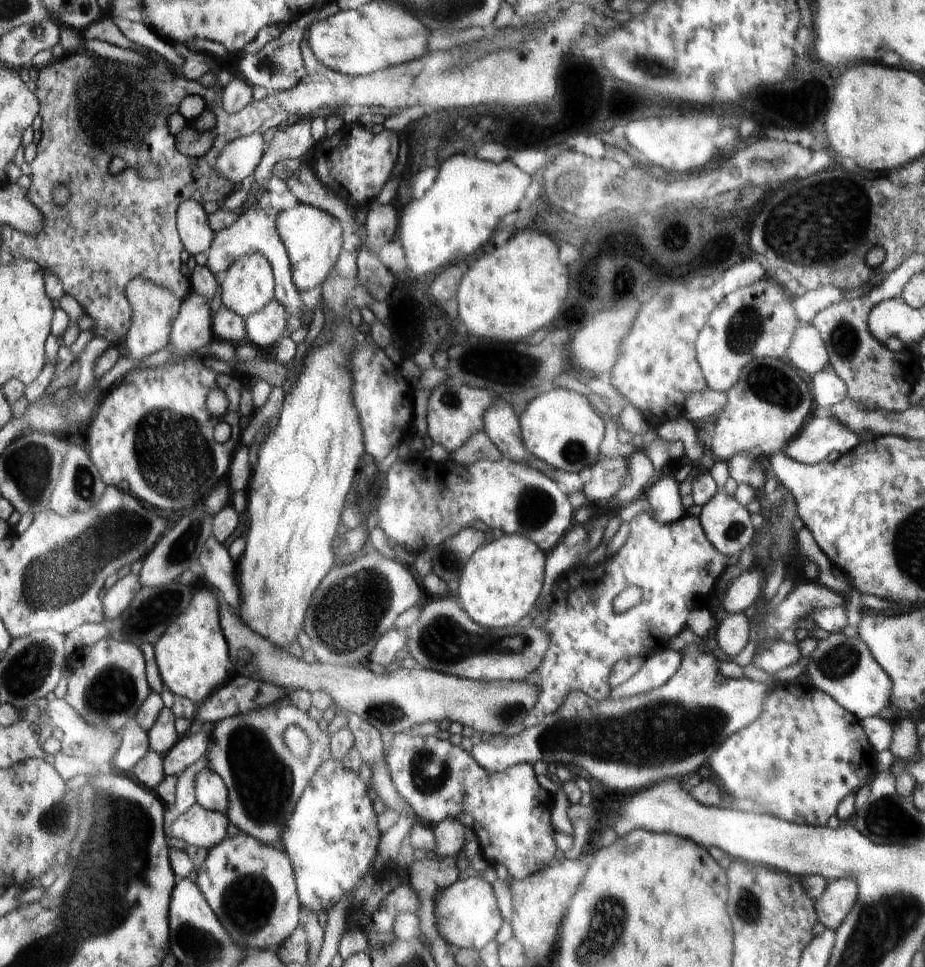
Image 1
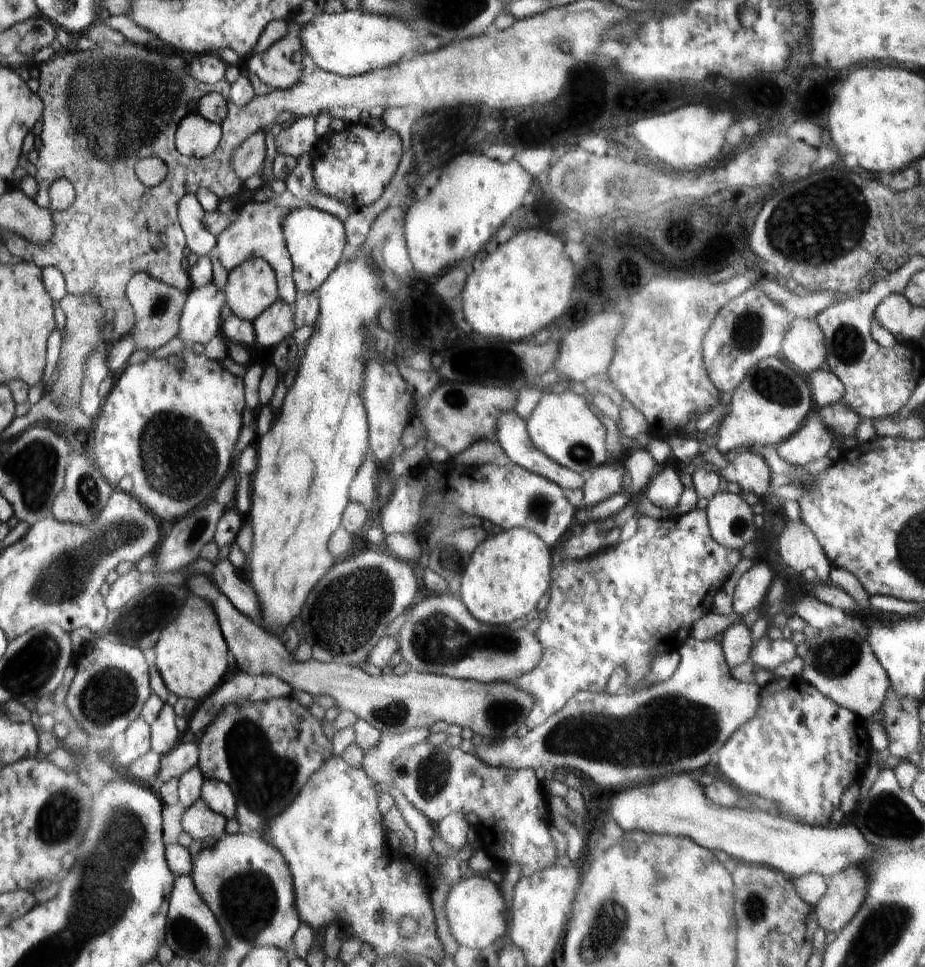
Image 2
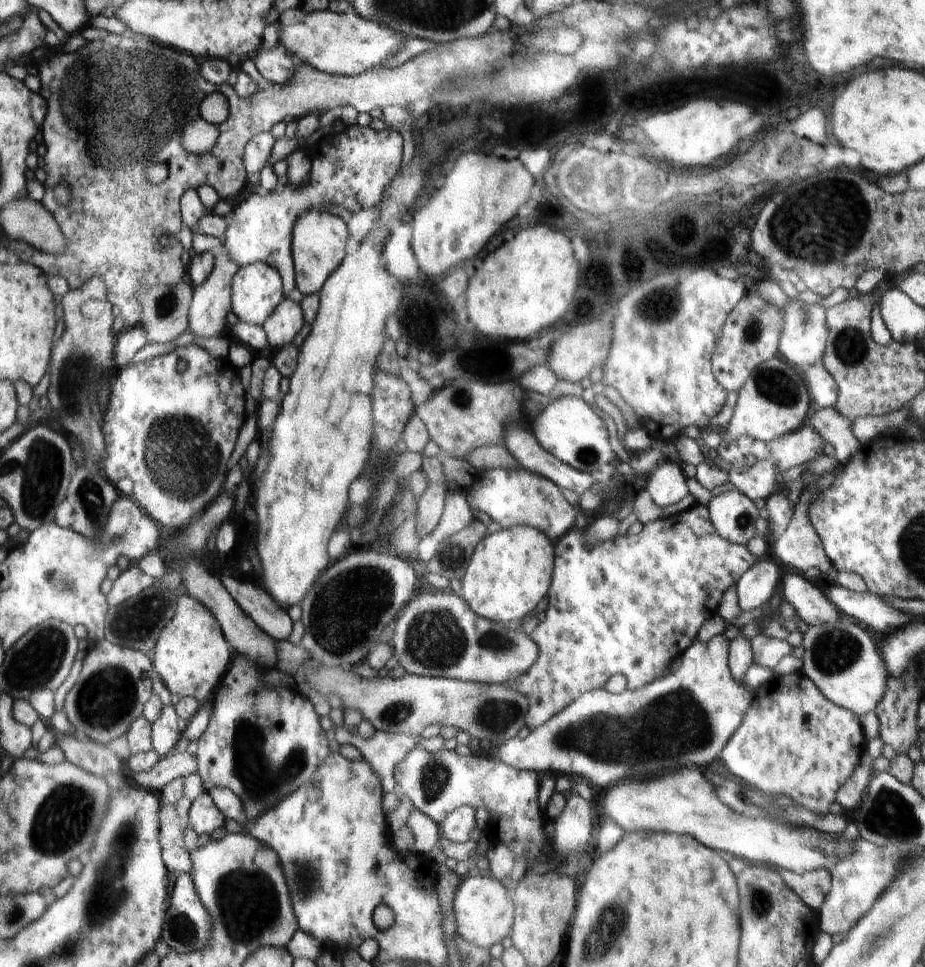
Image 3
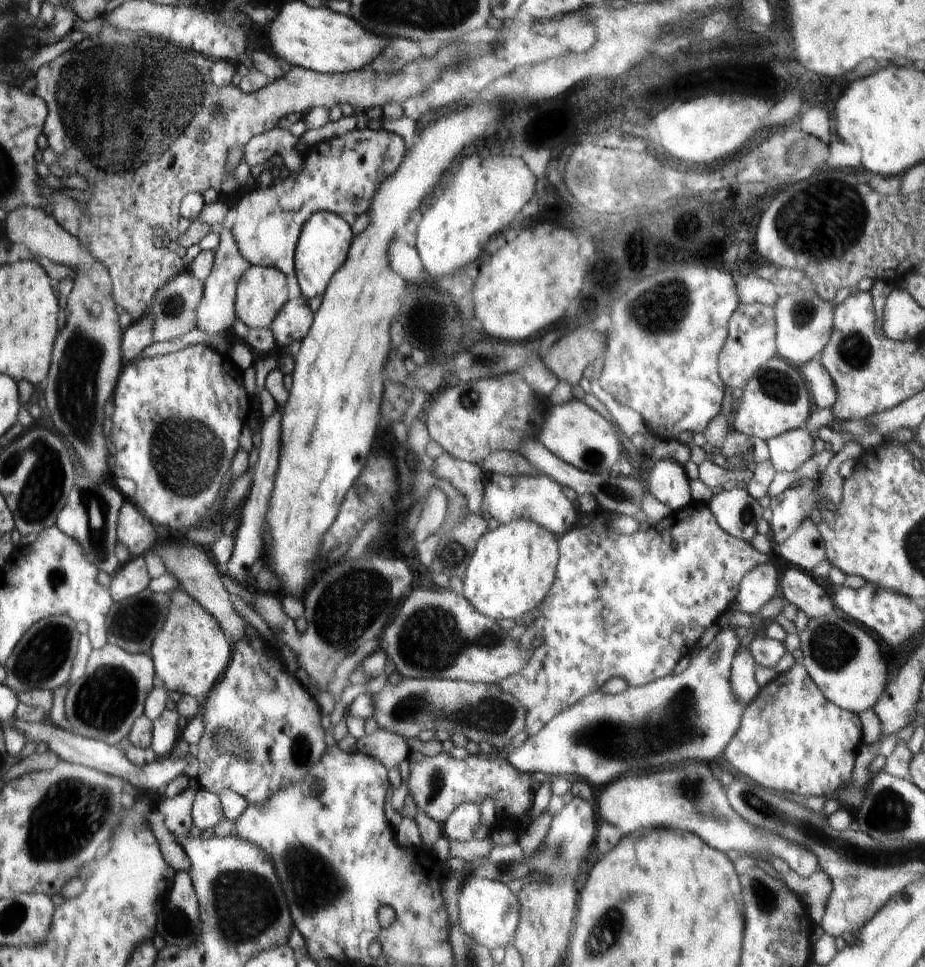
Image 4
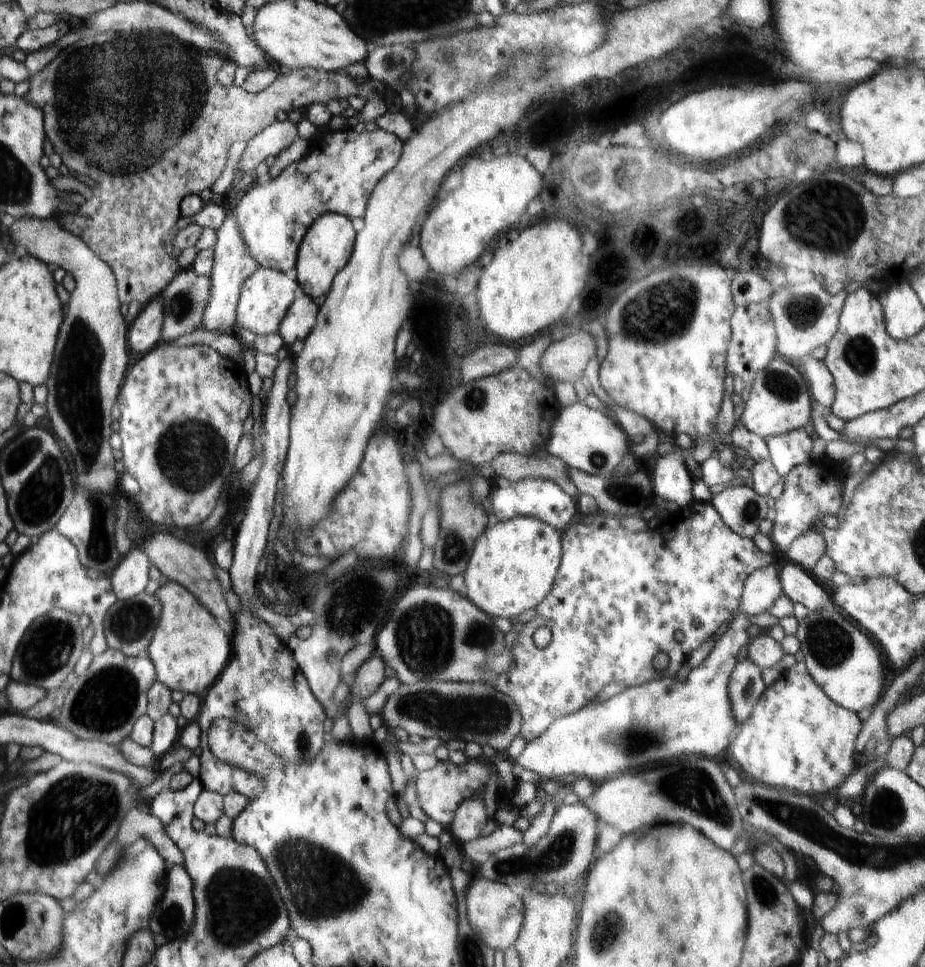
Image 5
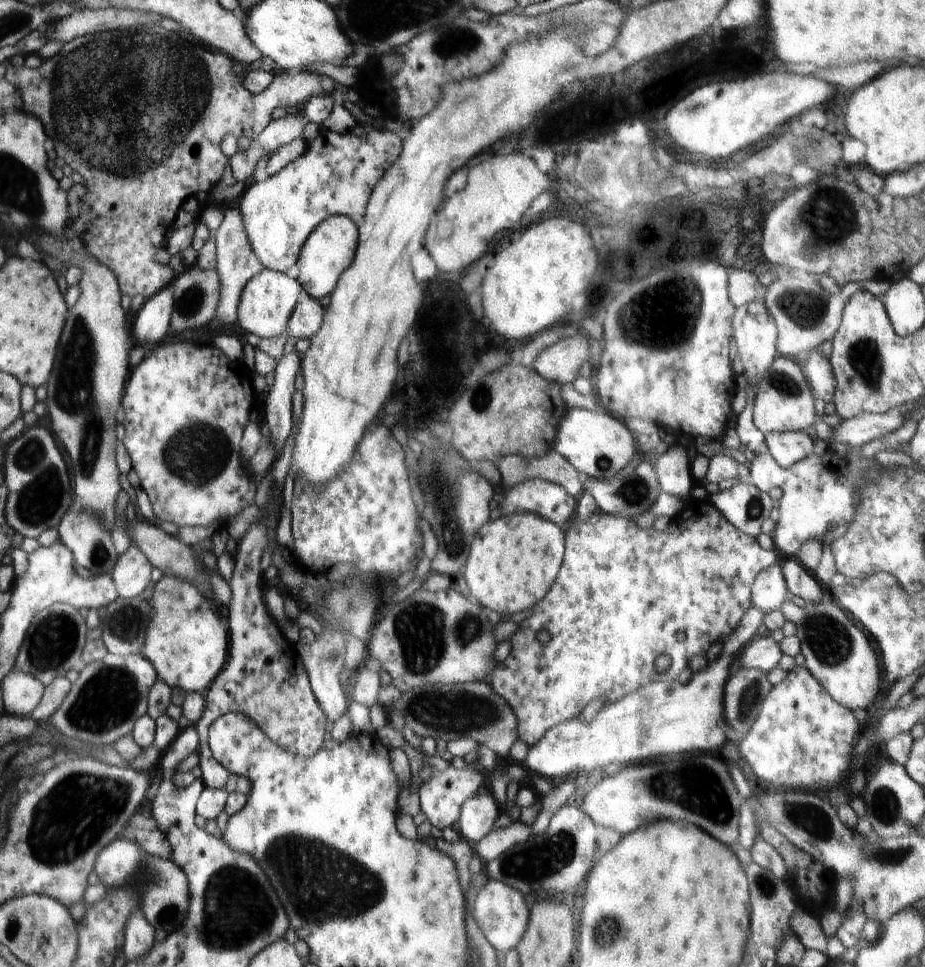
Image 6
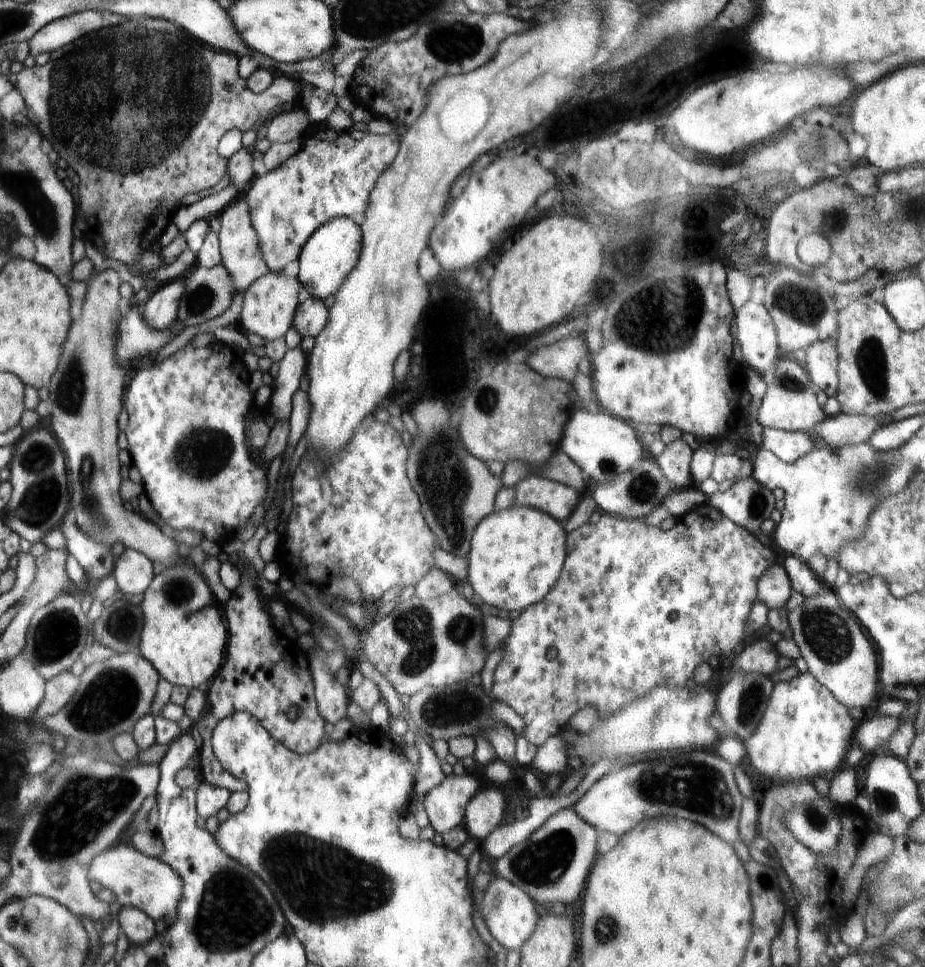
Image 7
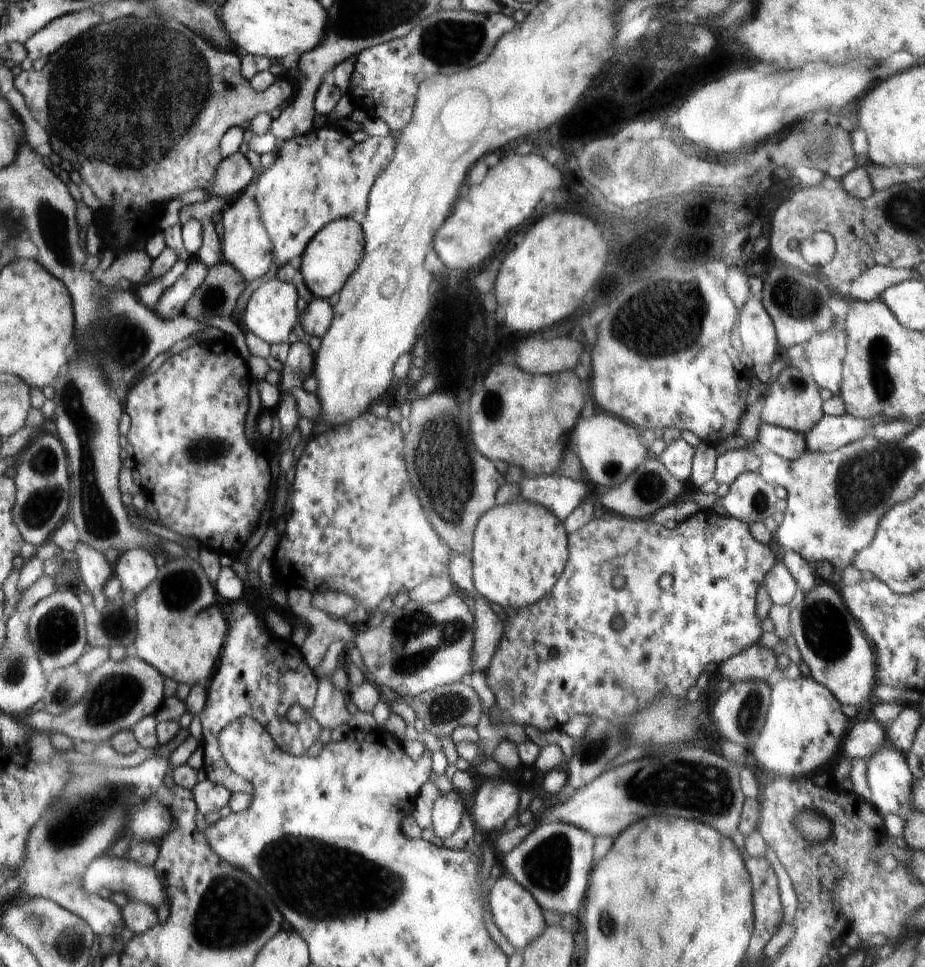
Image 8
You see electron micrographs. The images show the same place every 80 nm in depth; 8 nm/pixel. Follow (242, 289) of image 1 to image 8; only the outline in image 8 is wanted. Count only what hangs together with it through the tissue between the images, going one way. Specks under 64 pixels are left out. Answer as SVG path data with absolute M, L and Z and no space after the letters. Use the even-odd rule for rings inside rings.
M276 277L274 280L262 284L252 293L242 318L248 330L268 344L290 344L288 338L290 338L292 330L294 330L294 324L298 322L297 300L298 291L294 281L291 283L283 282Z

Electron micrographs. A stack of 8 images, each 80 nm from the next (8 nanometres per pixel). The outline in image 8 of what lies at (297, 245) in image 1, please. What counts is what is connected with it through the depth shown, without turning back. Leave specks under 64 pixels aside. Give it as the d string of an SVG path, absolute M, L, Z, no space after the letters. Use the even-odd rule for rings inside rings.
M336 219L321 228L314 238L306 245L301 254L302 263L299 276L302 277L306 288L314 297L329 299L332 294L340 292L346 280L358 268L365 253L364 233L360 224L354 219Z

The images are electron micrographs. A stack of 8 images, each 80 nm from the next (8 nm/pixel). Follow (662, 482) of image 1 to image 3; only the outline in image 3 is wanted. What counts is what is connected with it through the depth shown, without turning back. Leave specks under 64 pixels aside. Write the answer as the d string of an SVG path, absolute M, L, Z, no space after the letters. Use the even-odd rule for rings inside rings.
M668 460L651 472L646 490L652 500L663 509L665 506L678 504L689 493L686 480L682 465Z

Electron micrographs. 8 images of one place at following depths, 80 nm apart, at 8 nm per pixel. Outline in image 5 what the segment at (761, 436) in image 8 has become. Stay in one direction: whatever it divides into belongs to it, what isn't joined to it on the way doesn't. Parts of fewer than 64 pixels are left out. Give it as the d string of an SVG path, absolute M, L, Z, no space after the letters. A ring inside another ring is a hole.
M797 429L765 439L769 460L780 477L786 477L796 466L811 462L814 435Z

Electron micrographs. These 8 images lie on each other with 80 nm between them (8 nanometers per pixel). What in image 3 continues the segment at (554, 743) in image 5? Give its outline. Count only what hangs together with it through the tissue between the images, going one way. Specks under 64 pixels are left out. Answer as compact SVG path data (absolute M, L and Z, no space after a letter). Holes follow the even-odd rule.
M723 634L707 643L696 639L683 652L682 664L675 672L655 678L635 691L626 688L621 693L609 693L602 688L585 692L541 727L530 731L526 738L516 736L493 746L490 756L498 757L512 768L536 771L541 775L578 774L606 789L620 780L645 780L684 766L706 766L718 758L722 746L726 746L736 732L753 697L752 690L739 683L730 672L730 645Z

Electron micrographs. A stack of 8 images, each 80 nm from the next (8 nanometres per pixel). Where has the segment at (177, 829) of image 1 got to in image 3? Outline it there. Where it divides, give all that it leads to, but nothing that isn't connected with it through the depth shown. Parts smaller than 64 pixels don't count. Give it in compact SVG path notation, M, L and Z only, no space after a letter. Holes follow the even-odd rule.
M206 790L197 796L189 812L189 824L196 834L211 834L224 826L225 818L220 809L213 803L213 798Z

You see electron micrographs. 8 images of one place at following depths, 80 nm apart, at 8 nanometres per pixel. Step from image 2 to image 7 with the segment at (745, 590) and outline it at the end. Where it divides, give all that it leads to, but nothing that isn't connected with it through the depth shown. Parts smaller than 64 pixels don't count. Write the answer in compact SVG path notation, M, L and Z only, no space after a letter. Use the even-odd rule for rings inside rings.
M774 563L758 581L757 598L762 599L769 609L779 609L786 606L792 589L784 566Z

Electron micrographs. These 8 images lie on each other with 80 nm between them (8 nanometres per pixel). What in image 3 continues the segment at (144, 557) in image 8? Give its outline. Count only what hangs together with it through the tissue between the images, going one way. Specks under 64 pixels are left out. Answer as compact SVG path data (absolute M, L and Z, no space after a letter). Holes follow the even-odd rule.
M132 563L112 581L111 590L107 594L110 606L126 602L129 598L151 587L156 581L157 579L144 573L137 563Z

